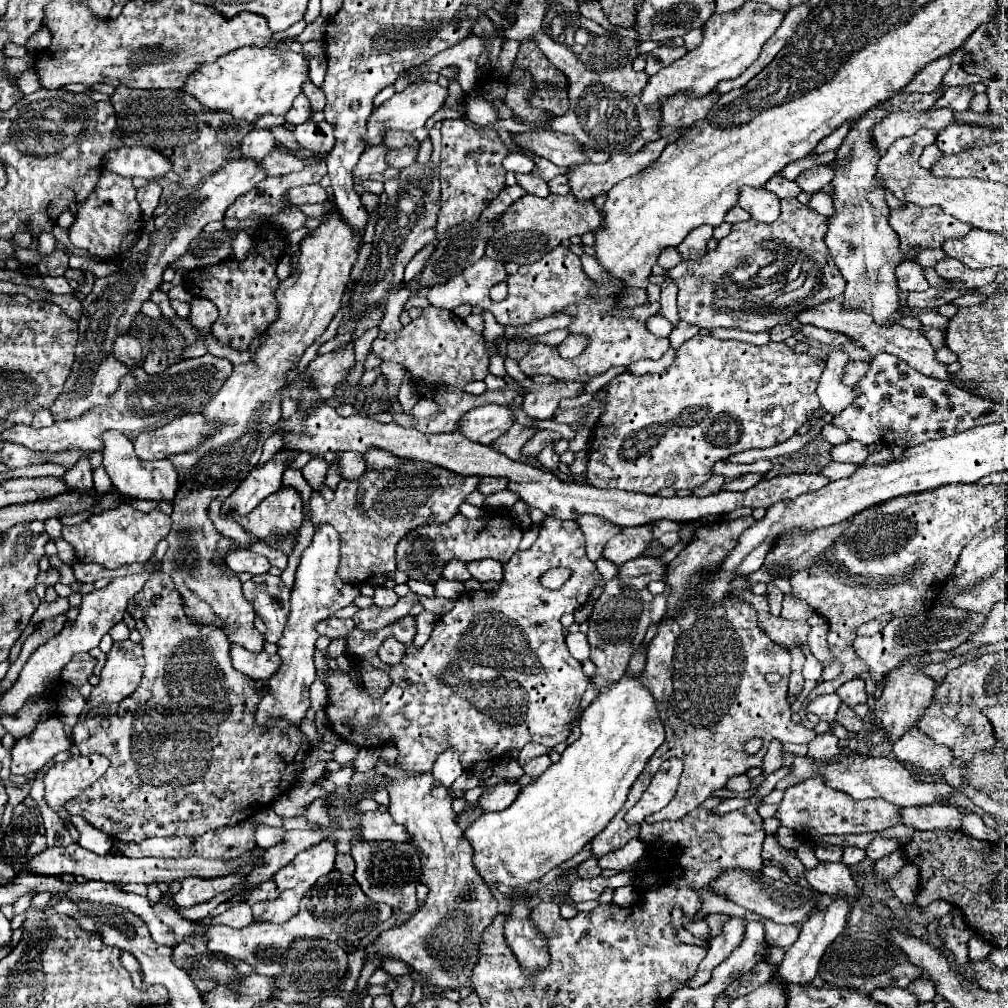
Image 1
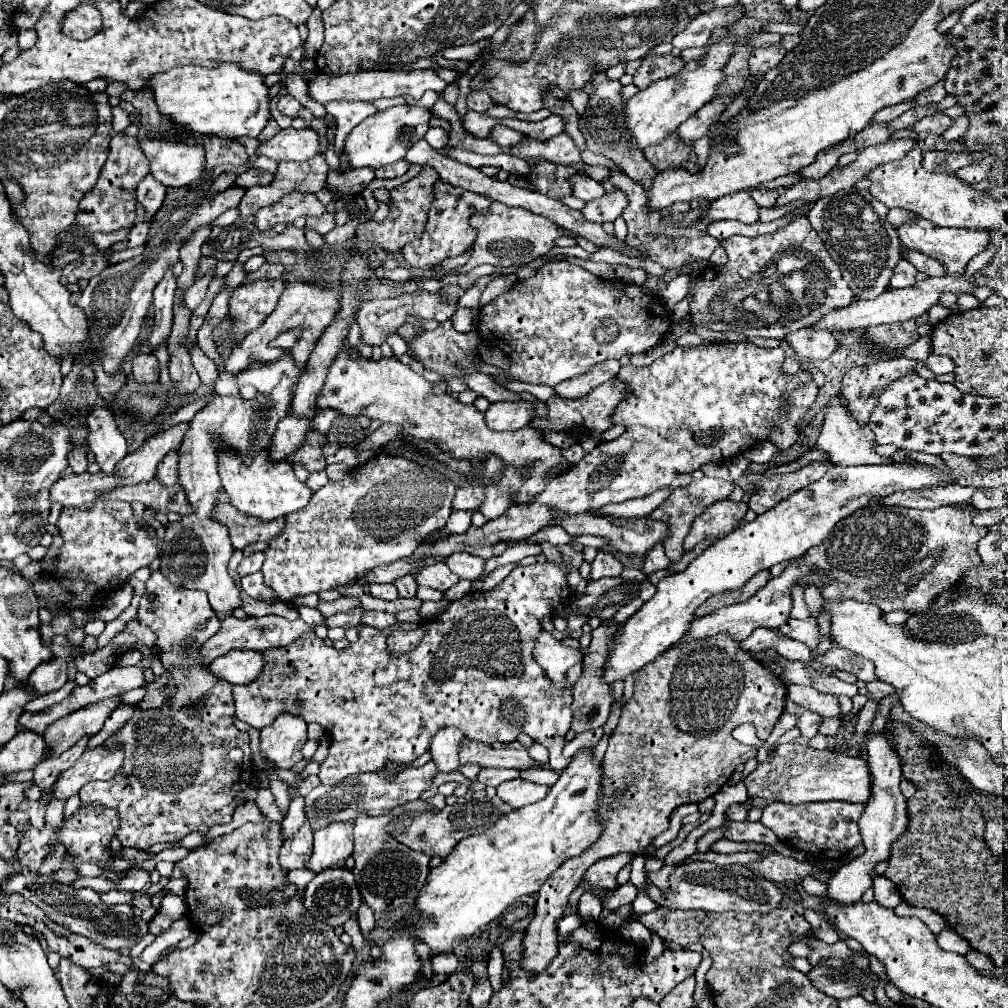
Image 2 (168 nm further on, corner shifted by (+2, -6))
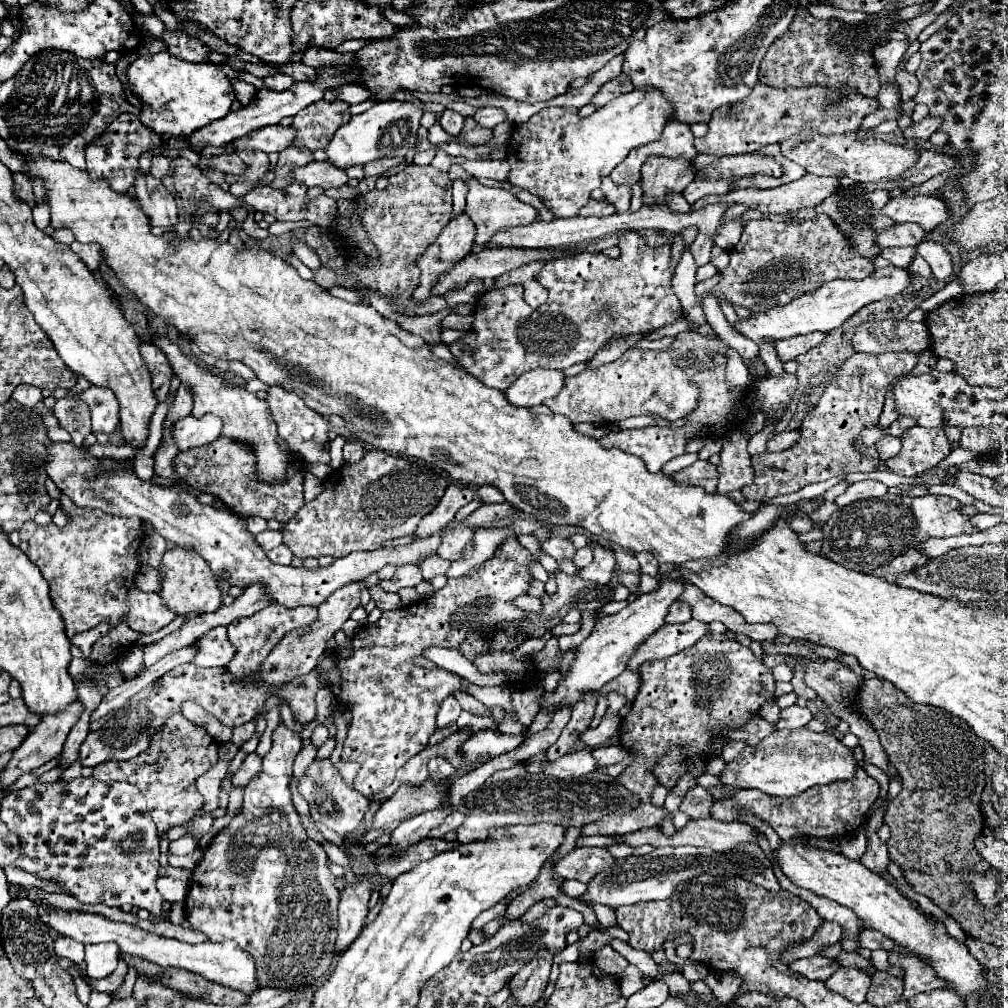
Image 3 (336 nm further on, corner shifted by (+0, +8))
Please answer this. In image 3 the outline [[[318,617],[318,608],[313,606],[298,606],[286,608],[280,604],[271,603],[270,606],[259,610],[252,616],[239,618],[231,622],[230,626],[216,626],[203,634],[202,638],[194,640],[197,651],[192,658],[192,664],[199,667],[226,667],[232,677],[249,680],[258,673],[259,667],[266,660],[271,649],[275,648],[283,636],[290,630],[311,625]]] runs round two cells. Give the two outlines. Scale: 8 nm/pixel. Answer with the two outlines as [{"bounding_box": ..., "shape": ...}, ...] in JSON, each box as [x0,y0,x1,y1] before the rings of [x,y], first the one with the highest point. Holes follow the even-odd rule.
[{"bounding_box":[226,603,318,680],"shape":[[[271,603],[270,606],[259,610],[252,616],[239,618],[231,622],[228,629],[228,638],[231,645],[235,648],[235,656],[231,659],[226,670],[240,680],[249,680],[258,673],[259,667],[266,660],[271,649],[275,648],[283,636],[290,630],[298,627],[311,625],[318,617],[318,608],[313,606],[298,606],[298,608],[286,608],[280,604]]]},{"bounding_box":[192,626,235,667],"shape":[[[224,626],[208,630],[202,638],[194,640],[197,651],[192,664],[199,667],[227,667],[235,656],[235,648],[228,638],[228,629]]]}]

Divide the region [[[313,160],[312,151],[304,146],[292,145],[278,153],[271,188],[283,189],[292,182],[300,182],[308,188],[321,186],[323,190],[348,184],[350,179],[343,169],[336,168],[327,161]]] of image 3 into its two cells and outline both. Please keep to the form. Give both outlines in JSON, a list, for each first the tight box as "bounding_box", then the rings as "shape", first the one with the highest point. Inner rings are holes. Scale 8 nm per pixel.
[{"bounding_box":[270,146,312,189],"shape":[[[289,146],[282,152],[278,153],[278,160],[274,167],[275,178],[270,186],[273,189],[283,189],[292,183],[290,178],[291,172],[299,169],[312,162],[312,151],[304,148],[304,146]]]},{"bounding_box":[291,161,349,190],"shape":[[[312,161],[291,172],[292,182],[312,188],[321,186],[323,190],[348,184],[349,178],[343,169],[336,168],[327,161]]]}]

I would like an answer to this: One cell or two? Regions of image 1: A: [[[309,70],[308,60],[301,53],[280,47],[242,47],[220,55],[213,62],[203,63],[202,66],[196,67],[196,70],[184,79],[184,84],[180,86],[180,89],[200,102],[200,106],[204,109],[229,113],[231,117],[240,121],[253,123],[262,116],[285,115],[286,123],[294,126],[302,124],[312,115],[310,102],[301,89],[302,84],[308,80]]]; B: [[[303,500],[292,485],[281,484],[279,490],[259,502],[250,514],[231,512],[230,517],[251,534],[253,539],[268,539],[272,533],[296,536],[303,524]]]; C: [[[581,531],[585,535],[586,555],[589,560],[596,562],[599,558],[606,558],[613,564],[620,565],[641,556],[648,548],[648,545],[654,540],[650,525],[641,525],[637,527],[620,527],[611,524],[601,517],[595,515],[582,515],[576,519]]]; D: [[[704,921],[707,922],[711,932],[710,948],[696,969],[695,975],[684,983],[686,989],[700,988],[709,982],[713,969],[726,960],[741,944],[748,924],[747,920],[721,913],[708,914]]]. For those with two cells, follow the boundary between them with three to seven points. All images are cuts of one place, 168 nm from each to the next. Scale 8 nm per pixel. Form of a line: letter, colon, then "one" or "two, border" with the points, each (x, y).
A: two, border (302, 93), (299, 93), (294, 98), (290, 107), (283, 114)
B: one
C: two, border (621, 527), (604, 544), (602, 556)
D: two, border (729, 917), (722, 926), (719, 935), (710, 939)

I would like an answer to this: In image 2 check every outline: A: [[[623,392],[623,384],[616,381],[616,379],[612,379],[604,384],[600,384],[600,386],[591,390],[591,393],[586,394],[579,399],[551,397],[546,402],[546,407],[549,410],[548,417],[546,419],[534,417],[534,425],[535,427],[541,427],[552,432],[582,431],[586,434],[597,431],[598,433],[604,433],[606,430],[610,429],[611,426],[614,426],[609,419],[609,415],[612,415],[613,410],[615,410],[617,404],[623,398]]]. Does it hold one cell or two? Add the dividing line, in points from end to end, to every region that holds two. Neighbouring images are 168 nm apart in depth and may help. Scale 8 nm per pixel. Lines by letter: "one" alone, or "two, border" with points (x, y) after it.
A: one

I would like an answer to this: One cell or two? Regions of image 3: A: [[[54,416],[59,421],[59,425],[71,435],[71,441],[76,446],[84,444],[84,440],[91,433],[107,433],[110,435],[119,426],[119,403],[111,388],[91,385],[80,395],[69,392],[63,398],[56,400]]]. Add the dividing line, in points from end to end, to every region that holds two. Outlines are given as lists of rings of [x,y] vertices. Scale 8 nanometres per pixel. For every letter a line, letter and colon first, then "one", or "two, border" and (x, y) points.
A: two, border (78, 396), (86, 403), (90, 410), (91, 428), (93, 431)

